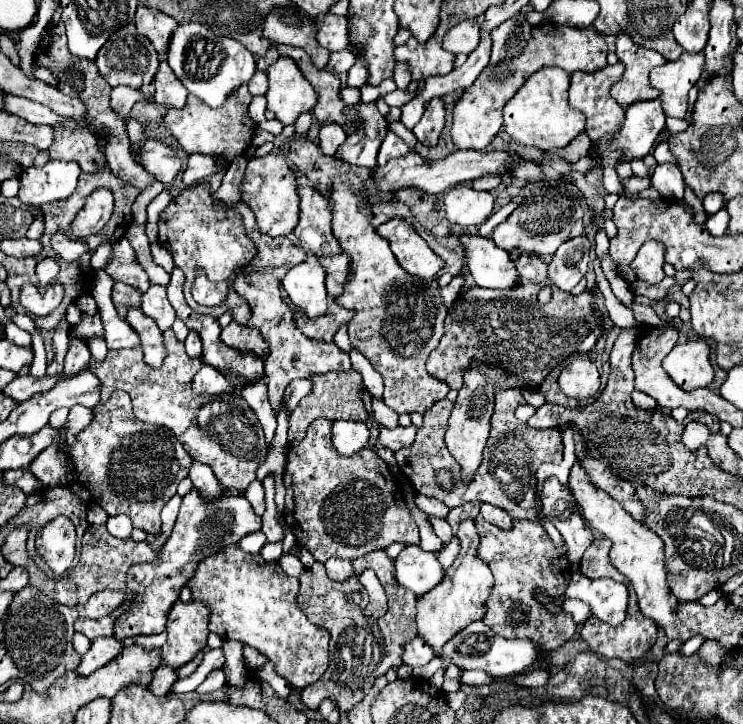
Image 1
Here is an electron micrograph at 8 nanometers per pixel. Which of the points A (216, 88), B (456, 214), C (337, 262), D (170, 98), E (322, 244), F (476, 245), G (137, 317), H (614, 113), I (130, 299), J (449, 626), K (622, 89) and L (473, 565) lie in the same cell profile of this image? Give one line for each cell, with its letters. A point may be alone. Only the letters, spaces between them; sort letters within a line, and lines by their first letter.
A
B
C
D
E
F
G
H
I
J L
K

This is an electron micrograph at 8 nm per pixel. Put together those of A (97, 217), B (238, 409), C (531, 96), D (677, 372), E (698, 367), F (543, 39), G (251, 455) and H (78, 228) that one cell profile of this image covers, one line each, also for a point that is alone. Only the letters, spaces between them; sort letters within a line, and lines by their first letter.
A H
B G
C
D E
F

